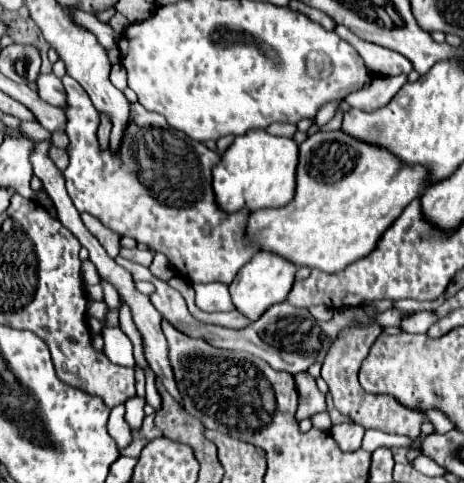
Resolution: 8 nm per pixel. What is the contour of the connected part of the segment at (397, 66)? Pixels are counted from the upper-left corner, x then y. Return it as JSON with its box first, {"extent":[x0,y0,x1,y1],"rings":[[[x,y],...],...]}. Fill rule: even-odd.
{"extent":[335,25,413,77],"rings":[[[337,25],[335,27],[335,33],[357,49],[357,53],[363,57],[363,61],[373,71],[373,75],[379,75],[379,77],[401,75],[401,73],[403,75],[409,75],[413,71],[411,61],[405,59],[401,53],[395,53],[395,51],[385,49],[385,47],[379,47],[375,43],[367,43],[367,41],[359,39],[355,33],[351,33],[343,25]]]}

